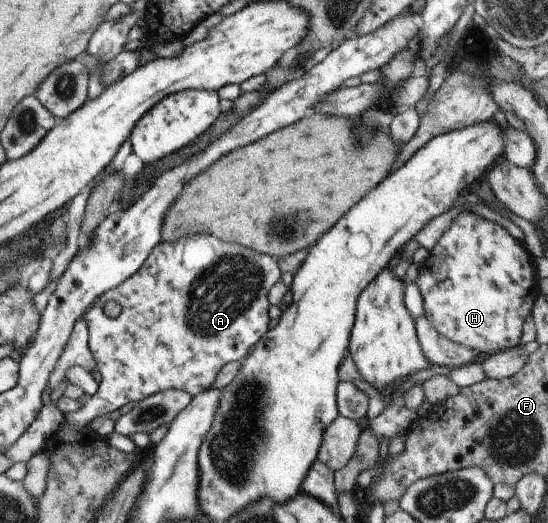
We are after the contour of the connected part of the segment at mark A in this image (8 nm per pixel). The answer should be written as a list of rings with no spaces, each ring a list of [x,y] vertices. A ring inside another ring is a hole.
[[[192,235],[192,237],[184,237],[182,241],[176,241],[176,243],[158,243],[158,245],[155,245],[136,273],[132,273],[122,283],[102,293],[100,297],[97,297],[93,301],[93,304],[84,312],[84,315],[82,315],[82,319],[86,322],[88,330],[87,346],[96,364],[96,369],[100,373],[101,381],[96,393],[93,393],[90,399],[81,405],[80,409],[63,415],[66,425],[72,427],[72,429],[76,429],[76,431],[86,430],[94,417],[116,411],[116,409],[120,409],[122,405],[126,405],[129,402],[138,403],[146,399],[146,397],[158,393],[158,391],[164,391],[164,389],[180,389],[180,391],[186,391],[186,393],[194,396],[198,395],[200,391],[211,387],[214,379],[218,375],[218,371],[226,367],[226,363],[241,361],[246,356],[246,353],[250,352],[250,347],[253,347],[257,339],[260,339],[266,333],[269,321],[267,314],[269,304],[266,299],[266,294],[271,285],[274,285],[276,281],[280,280],[280,274],[278,265],[276,265],[276,259],[270,259],[268,255],[254,253],[254,251],[244,249],[244,247],[240,247],[236,243],[232,245],[232,243],[226,243],[226,241],[218,241],[212,235]],[[107,301],[114,301],[114,303],[120,305],[118,316],[110,318],[104,315],[102,307]]]

